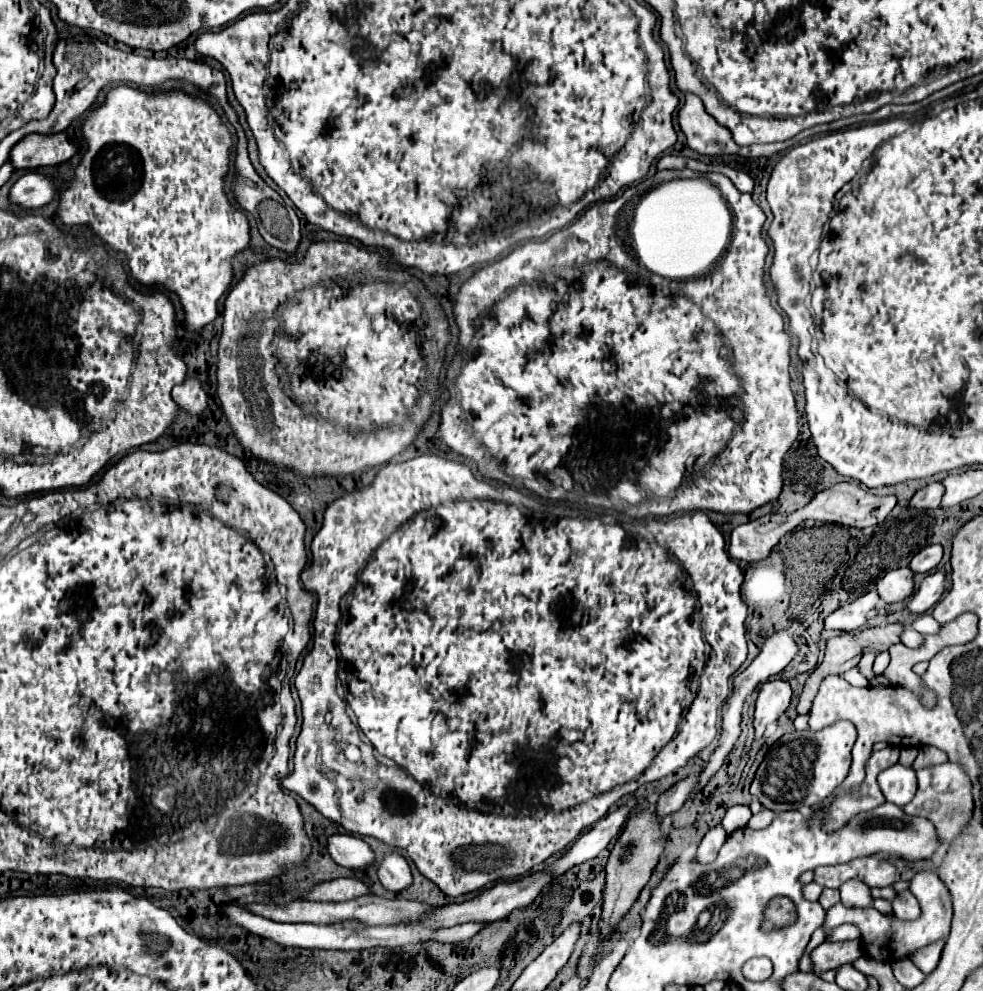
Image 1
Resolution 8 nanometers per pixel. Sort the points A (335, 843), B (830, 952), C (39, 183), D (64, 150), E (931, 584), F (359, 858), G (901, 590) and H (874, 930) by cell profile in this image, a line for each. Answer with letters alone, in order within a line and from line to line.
A F
B
C
D
E
G
H

